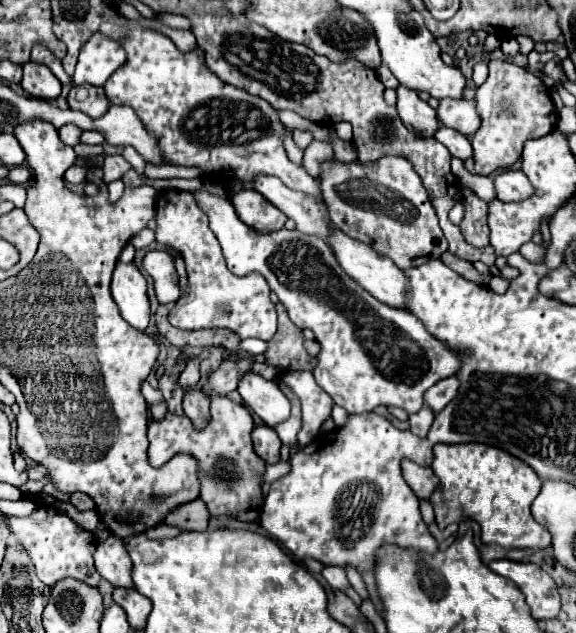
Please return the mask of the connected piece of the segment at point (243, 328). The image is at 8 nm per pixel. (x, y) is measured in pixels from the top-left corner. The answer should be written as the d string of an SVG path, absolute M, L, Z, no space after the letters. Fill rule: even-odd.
M162 190L158 192L156 198L156 242L178 248L186 262L186 272L188 272L188 286L180 300L174 304L170 312L170 324L176 328L228 328L230 332L238 334L240 338L270 338L276 332L276 308L270 300L270 288L266 286L266 280L262 274L252 272L246 276L234 276L226 268L226 262L222 258L220 244L214 236L214 232L208 226L206 214L200 210L196 198L190 192L180 192L180 190Z

